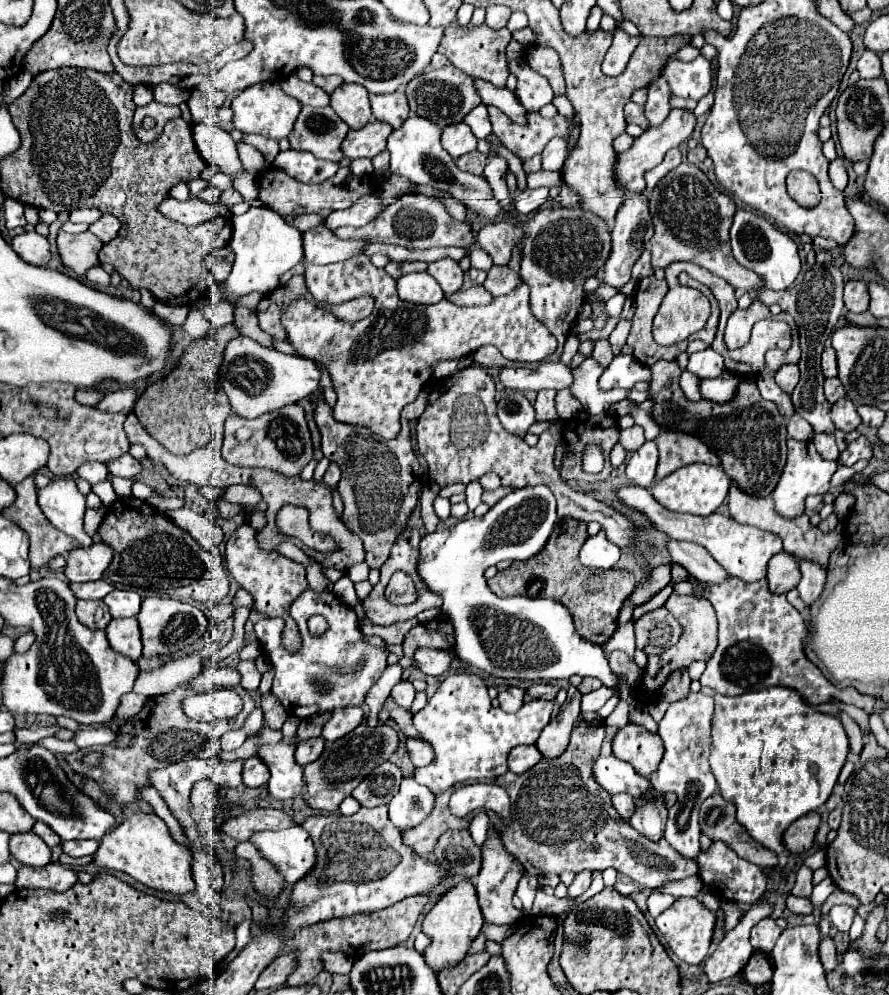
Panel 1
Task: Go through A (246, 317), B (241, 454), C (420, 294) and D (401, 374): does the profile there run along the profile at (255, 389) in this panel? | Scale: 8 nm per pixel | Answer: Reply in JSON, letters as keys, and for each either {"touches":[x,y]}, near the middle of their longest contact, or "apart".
{"A":{"touches":[255,341]},"B":{"touches":[262,413]},"C":"apart","D":{"touches":[313,359]}}

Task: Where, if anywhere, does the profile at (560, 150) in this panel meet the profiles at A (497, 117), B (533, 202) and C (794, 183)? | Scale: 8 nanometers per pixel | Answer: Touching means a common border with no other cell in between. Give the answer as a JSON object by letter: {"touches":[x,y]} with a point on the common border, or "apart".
{"A":{"touches":[551,139]},"B":"apart","C":"apart"}

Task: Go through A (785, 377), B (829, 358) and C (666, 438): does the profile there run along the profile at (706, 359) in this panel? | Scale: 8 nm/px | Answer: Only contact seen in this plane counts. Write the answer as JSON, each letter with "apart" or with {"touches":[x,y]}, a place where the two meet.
{"A":"apart","B":"apart","C":"apart"}

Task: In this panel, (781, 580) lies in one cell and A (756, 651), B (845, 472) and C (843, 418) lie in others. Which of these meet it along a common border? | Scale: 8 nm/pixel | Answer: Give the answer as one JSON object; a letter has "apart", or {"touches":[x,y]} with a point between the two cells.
{"A":{"touches":[771,590]},"B":"apart","C":"apart"}

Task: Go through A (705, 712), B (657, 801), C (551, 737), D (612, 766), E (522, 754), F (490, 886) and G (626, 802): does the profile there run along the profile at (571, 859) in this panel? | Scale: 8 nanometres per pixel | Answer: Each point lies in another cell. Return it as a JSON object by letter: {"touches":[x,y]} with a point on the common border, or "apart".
{"A":{"touches":[677,851]},"B":{"touches":[642,833]},"C":{"touches":[566,747]},"D":{"touches":[596,779]},"E":{"touches":[527,770]},"F":{"touches":[513,856]},"G":{"touches":[616,810]}}

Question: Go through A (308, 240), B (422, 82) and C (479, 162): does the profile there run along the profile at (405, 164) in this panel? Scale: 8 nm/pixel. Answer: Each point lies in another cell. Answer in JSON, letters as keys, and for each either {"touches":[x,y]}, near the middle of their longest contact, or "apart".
{"A":"apart","B":{"touches":[427,119]},"C":{"touches":[465,170]}}

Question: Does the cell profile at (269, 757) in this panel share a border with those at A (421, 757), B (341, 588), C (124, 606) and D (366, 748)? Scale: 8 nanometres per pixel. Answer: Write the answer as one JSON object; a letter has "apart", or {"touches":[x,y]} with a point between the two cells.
{"A":"apart","B":"apart","C":"apart","D":{"touches":[304,781]}}

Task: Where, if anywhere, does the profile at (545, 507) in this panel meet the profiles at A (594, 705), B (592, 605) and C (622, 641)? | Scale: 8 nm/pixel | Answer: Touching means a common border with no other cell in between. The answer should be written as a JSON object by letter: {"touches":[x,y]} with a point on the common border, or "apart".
{"A":{"touches":[611,687]},"B":{"touches":[546,598]},"C":{"touches":[603,650]}}

